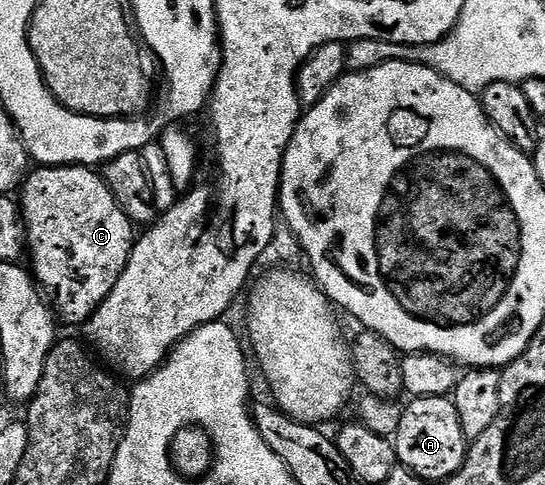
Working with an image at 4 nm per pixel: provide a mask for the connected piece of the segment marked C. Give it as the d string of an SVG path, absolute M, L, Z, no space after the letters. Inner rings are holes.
M42 165L34 169L36 171L32 170L21 184L21 218L25 224L29 259L31 255L29 267L36 284L49 296L50 306L57 312L58 318L62 322L64 319L67 323L82 325L103 304L105 297L109 297L113 285L117 285L131 256L131 248L135 246L137 231L131 218L117 205L109 185L98 170Z

